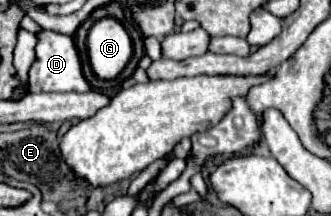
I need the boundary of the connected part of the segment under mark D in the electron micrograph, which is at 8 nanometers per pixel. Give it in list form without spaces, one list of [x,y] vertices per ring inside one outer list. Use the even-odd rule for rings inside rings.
[[[41,29],[35,33],[37,45],[35,45],[35,61],[29,69],[29,89],[33,93],[39,91],[75,91],[75,93],[85,93],[89,91],[89,83],[83,77],[81,71],[81,61],[75,49],[75,41],[71,35],[63,35],[57,31]]]

